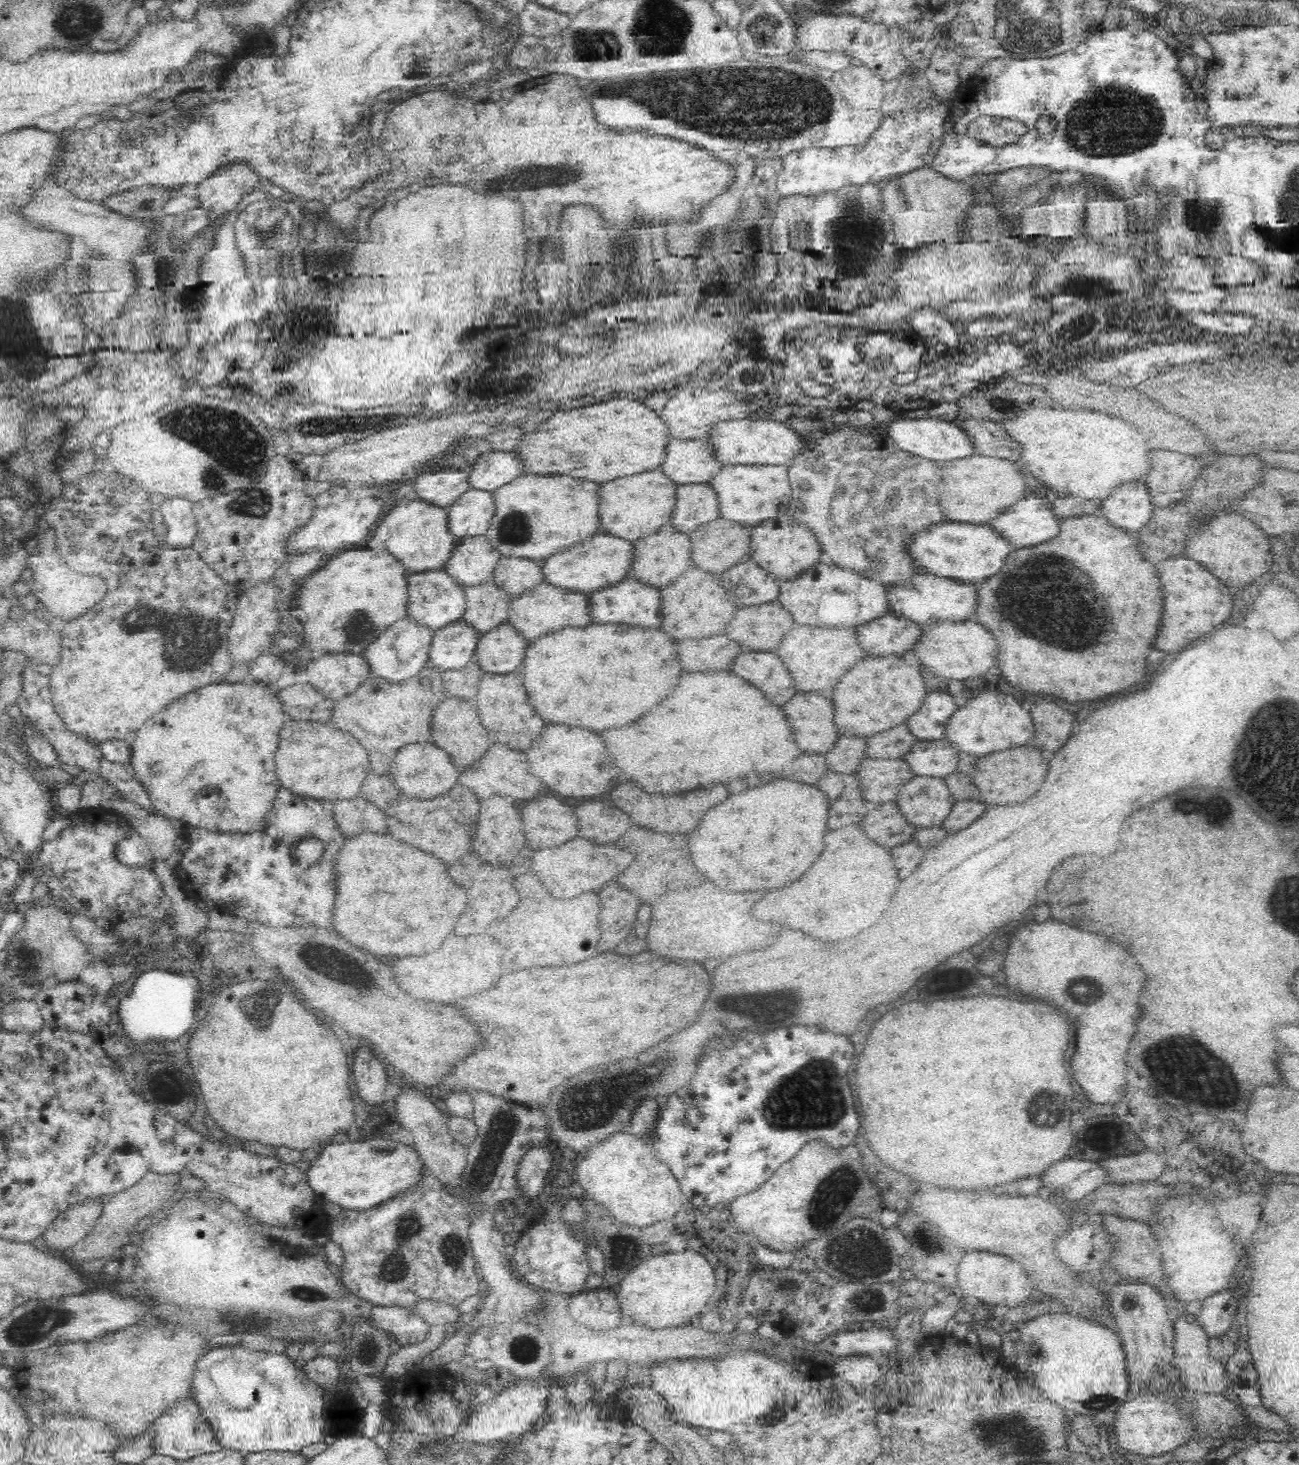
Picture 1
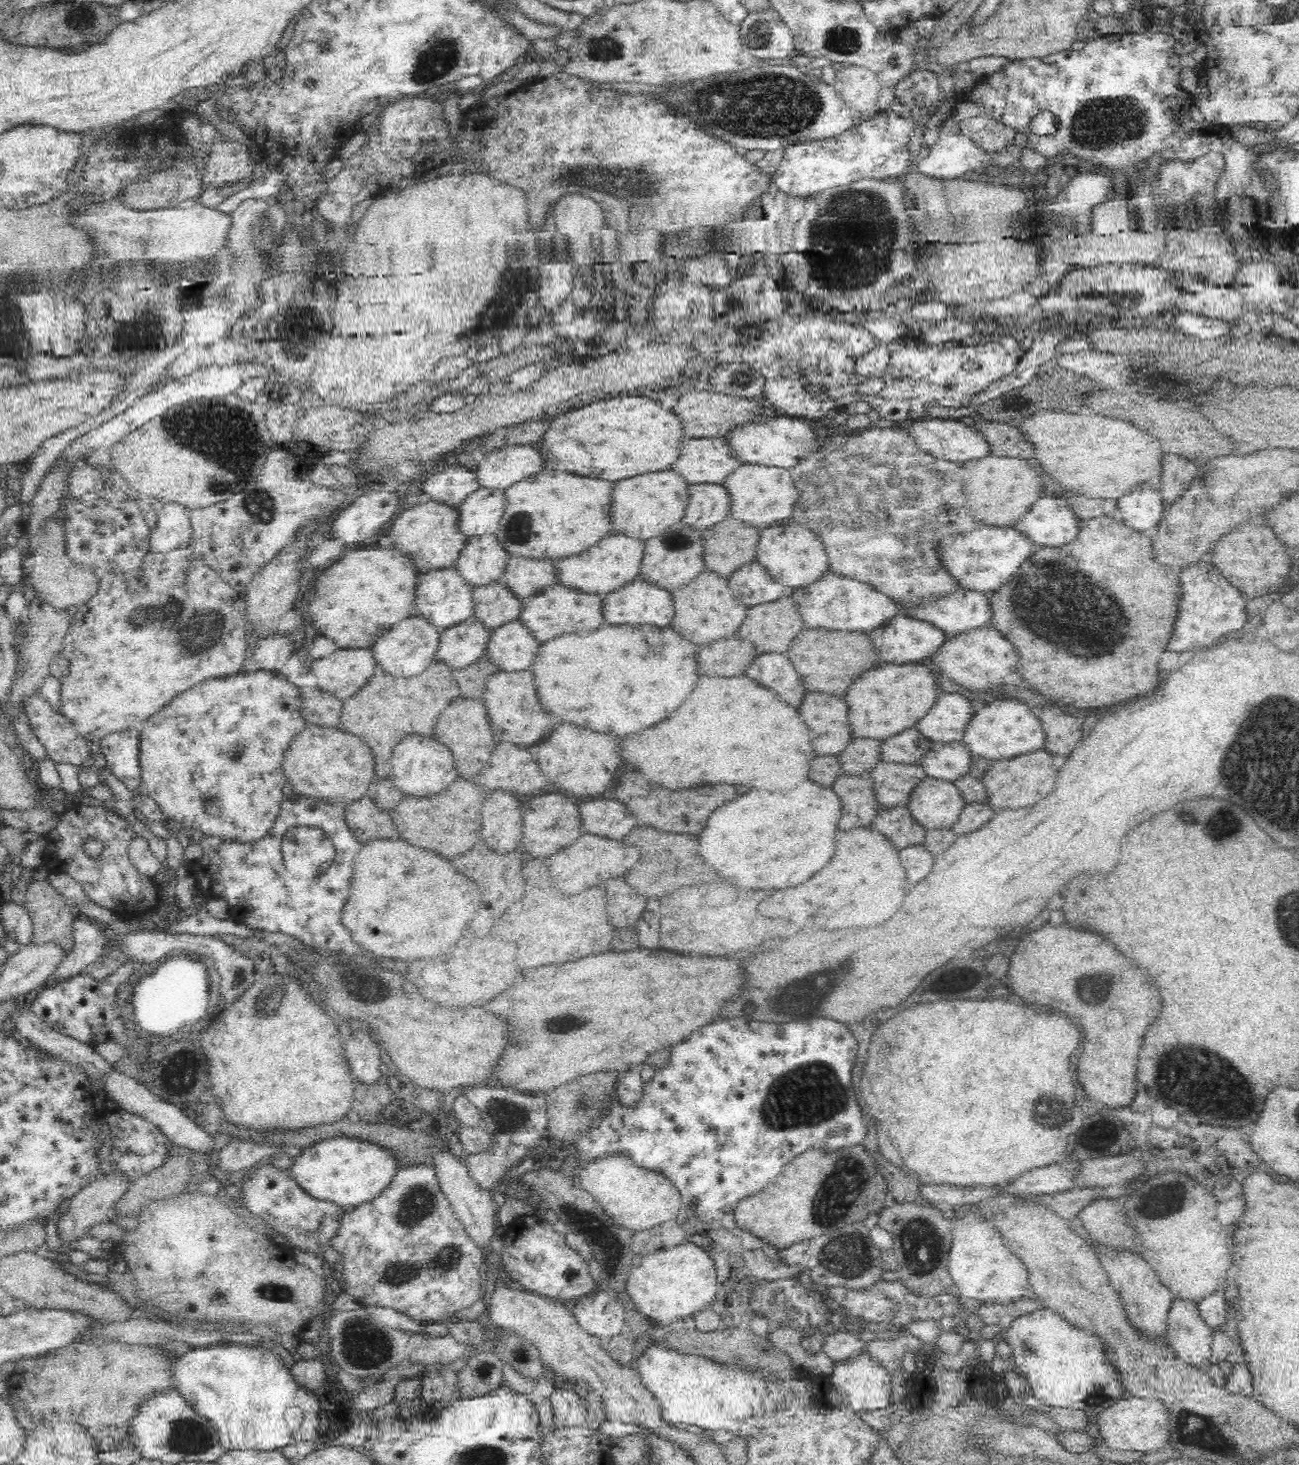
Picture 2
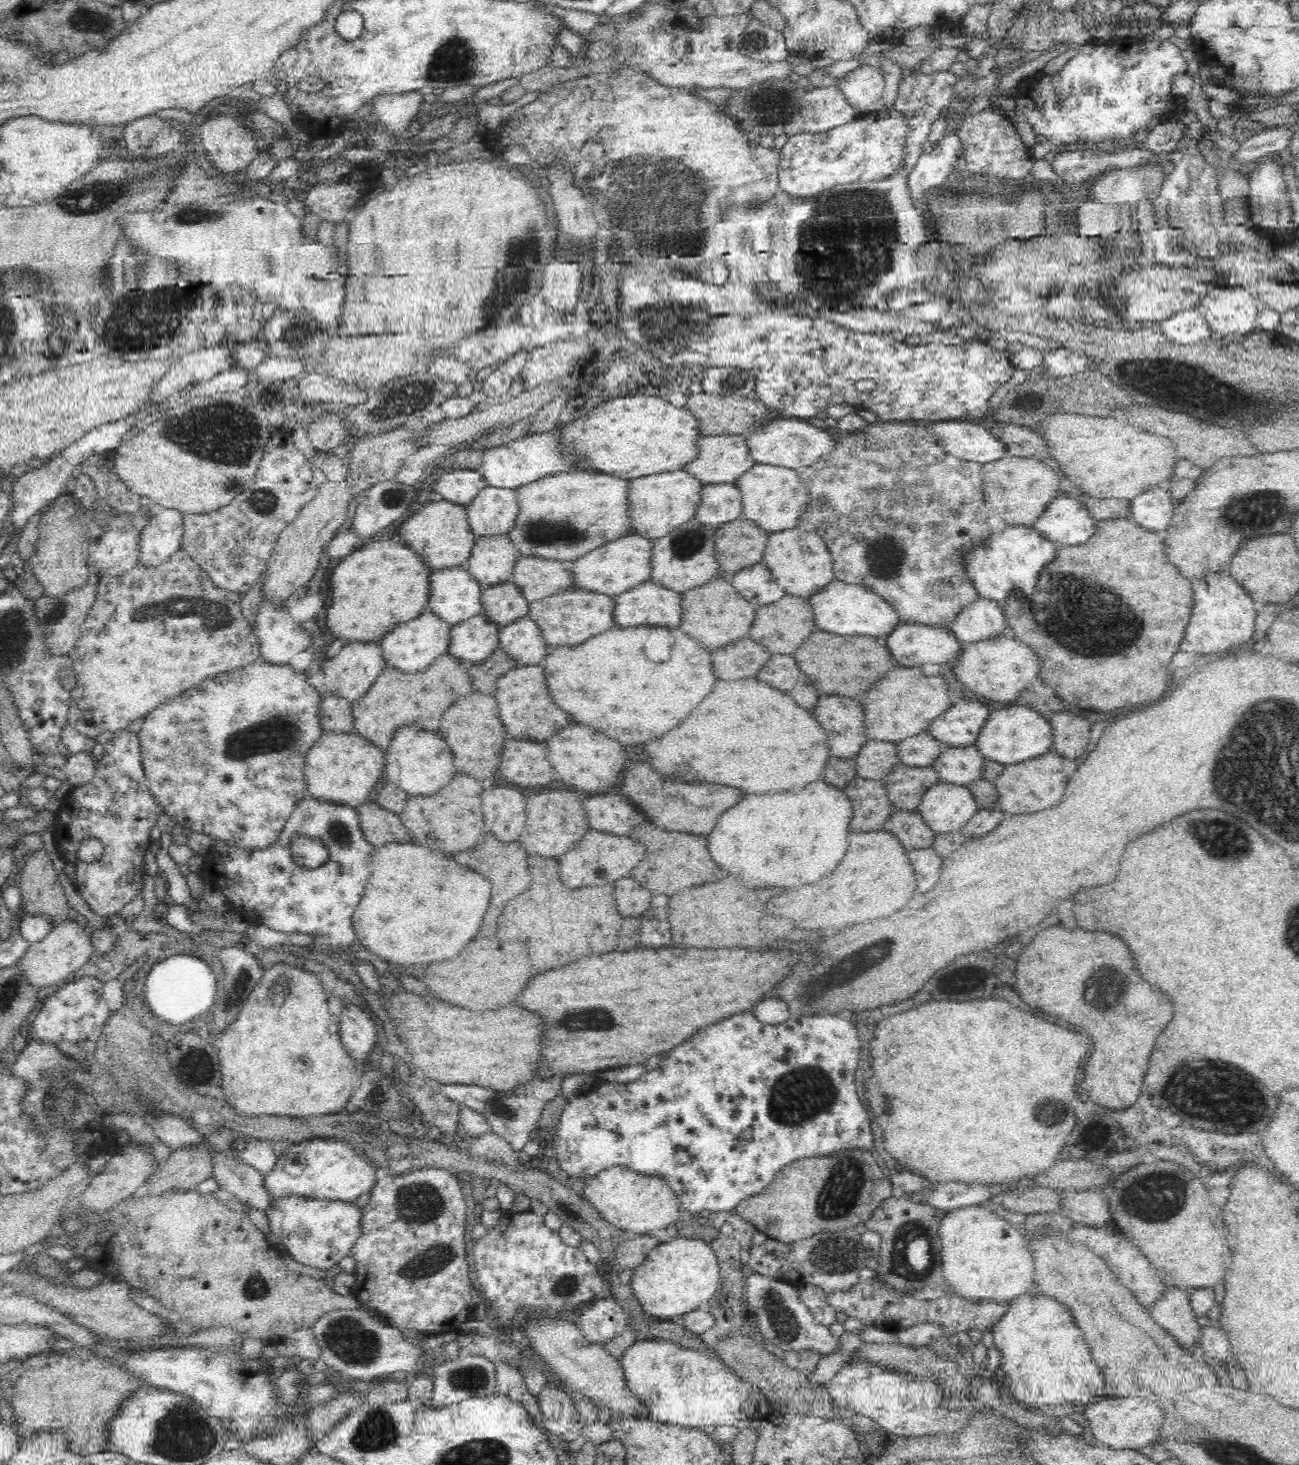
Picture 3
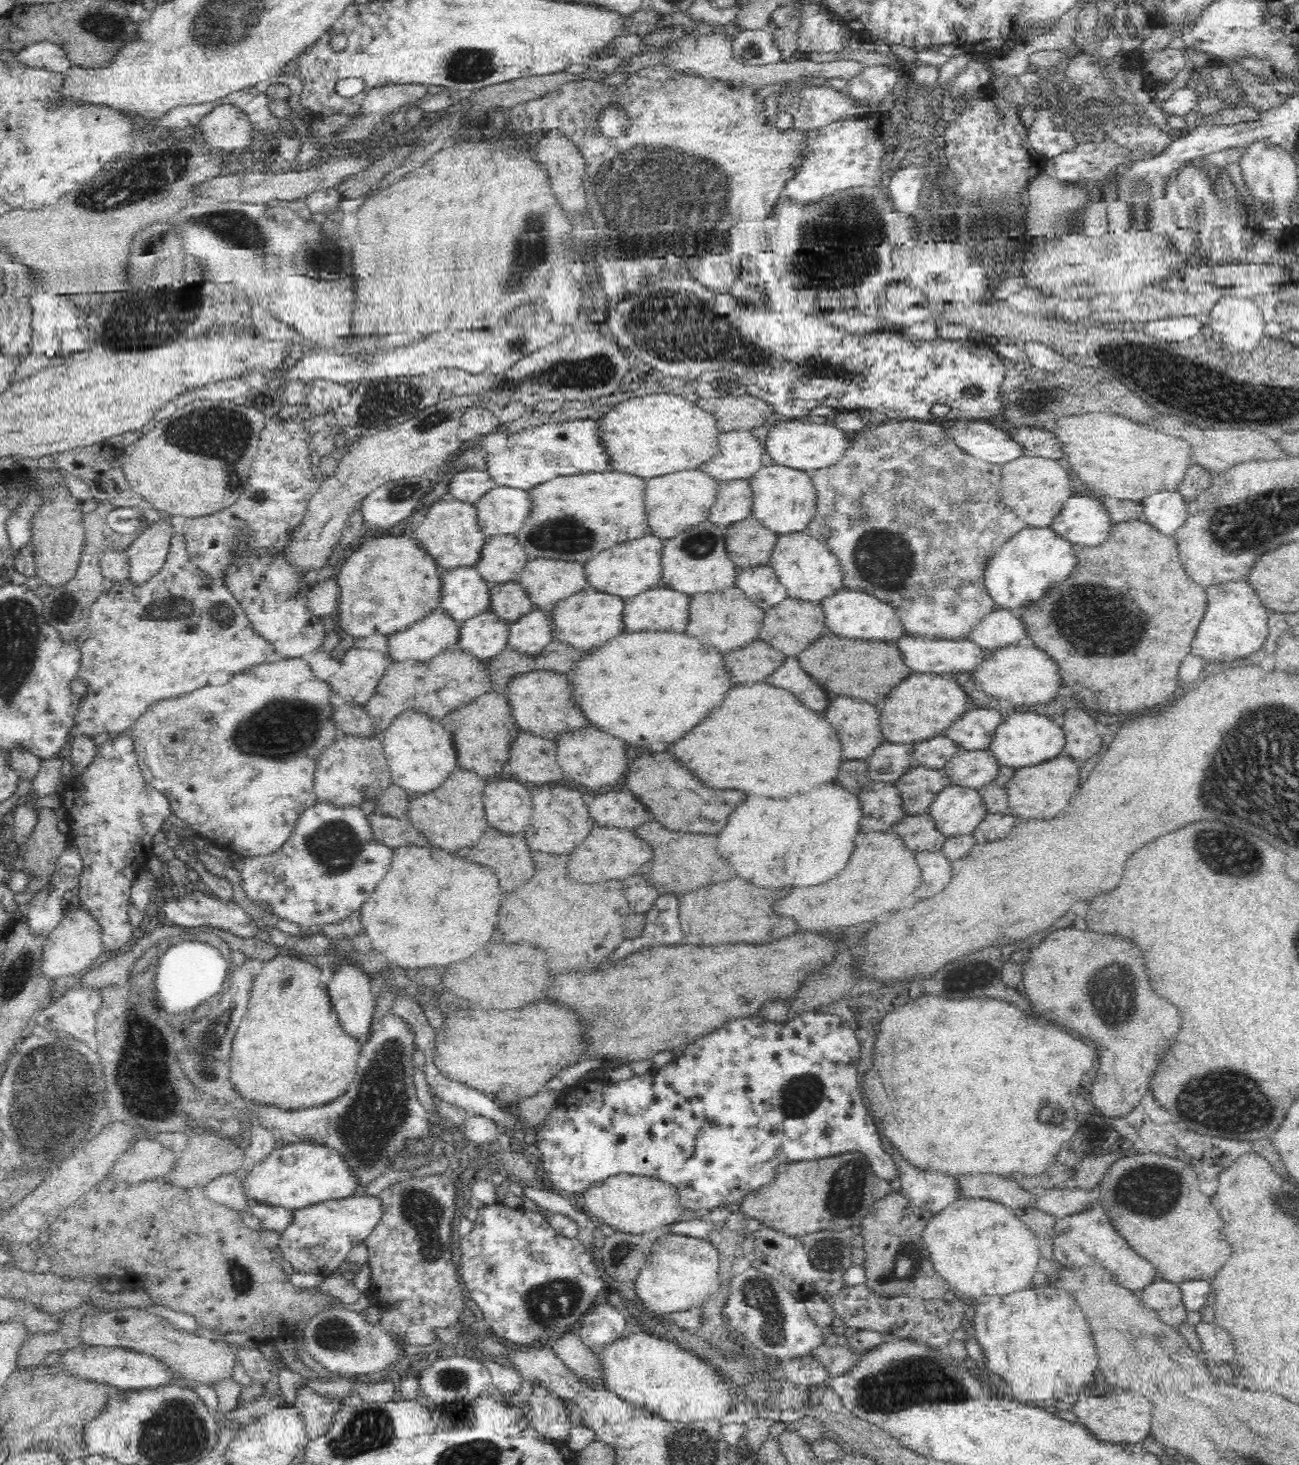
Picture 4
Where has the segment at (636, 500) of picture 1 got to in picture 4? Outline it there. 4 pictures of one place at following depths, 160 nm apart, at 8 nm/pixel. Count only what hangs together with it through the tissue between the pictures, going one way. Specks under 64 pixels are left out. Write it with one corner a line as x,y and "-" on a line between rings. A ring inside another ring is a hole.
698,469
666,473
646,480
643,488
643,506
645,507
647,530
660,540
675,538
687,528
706,521
710,507
715,501
717,481

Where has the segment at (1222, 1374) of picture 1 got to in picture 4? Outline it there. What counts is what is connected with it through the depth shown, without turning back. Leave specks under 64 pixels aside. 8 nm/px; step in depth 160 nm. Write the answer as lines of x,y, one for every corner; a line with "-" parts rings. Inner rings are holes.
1157,1279
1139,1294
1143,1304
1154,1310
1164,1324
1176,1329
1186,1324
1189,1310
1184,1305
1179,1285

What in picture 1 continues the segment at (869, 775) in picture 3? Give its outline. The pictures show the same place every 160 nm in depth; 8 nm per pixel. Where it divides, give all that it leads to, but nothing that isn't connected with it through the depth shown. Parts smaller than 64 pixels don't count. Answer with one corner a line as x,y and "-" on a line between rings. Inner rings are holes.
840,736
832,746
832,750
826,754
828,770
840,772
840,774
854,773
860,760
864,758
864,746
866,746
864,738

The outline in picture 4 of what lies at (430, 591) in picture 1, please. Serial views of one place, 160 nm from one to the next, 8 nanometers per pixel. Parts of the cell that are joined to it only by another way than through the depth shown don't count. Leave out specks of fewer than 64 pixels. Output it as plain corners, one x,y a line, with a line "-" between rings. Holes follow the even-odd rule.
460,567
440,572
438,608
452,620
461,623
473,616
487,613
490,593
475,567

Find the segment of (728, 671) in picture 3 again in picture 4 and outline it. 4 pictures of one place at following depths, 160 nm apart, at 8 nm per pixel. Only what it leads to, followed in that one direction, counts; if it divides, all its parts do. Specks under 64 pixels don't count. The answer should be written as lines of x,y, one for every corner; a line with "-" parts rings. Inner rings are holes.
754,640
738,650
724,653
724,662
734,684
750,684
765,681
764,678
784,662
784,656
768,643

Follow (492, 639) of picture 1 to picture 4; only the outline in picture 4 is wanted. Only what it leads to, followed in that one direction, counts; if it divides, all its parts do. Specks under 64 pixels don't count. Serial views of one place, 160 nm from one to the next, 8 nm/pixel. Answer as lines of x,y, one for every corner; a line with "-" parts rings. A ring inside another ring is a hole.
533,608
532,611
510,623
507,632
507,648
524,654
538,654
552,641
548,611

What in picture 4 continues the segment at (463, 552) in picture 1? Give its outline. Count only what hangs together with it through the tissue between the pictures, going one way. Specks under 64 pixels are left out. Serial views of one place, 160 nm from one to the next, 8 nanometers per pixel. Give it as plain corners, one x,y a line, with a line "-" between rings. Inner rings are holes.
517,535
487,537
481,555
475,564
484,582
489,587
518,581
529,556
517,540

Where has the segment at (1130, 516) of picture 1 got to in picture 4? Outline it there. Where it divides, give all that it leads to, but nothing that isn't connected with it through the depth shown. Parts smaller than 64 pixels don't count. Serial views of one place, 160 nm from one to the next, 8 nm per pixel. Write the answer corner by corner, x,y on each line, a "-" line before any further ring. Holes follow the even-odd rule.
1177,490
1152,493
1141,500
1142,520
1162,534
1173,535
1187,515
1187,503

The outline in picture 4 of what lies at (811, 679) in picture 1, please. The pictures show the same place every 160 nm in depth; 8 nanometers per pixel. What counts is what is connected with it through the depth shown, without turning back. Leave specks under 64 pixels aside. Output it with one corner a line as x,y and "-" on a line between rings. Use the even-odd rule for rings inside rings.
820,635
808,648
797,654
800,666
828,692
828,696
854,696
866,702
876,702
886,696
888,690
908,676
908,668
898,656
896,644
886,644
878,640
848,640
842,636

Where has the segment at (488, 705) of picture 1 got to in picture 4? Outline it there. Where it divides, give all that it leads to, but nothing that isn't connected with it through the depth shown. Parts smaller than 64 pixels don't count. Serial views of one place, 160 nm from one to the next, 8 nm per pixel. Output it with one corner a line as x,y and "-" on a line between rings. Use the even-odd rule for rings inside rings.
534,669
512,677
506,686
508,686
508,706
512,708
512,718
522,732
556,740
558,736
574,728
588,726
588,720
578,712
578,708
574,708
575,704
572,704
570,685
564,673

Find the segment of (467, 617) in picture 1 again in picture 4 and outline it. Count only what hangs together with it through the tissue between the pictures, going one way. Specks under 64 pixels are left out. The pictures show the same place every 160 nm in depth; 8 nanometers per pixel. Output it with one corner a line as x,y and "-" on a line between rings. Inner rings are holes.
518,581
489,587
490,611
508,623
533,610
534,605

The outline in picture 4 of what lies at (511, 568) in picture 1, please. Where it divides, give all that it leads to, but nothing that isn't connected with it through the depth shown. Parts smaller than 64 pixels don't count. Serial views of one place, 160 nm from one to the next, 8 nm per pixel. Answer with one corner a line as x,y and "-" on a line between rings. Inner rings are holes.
528,559
518,582
535,608
550,612
557,600
587,587
583,563
554,559

